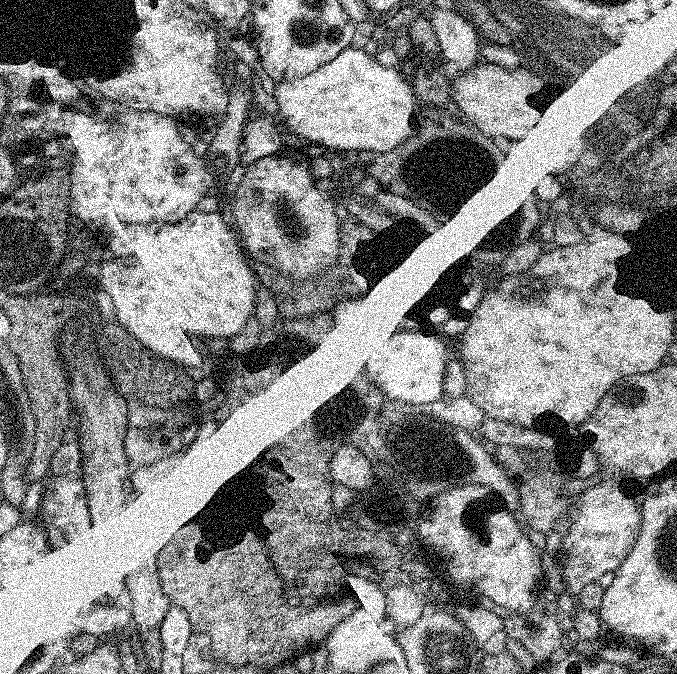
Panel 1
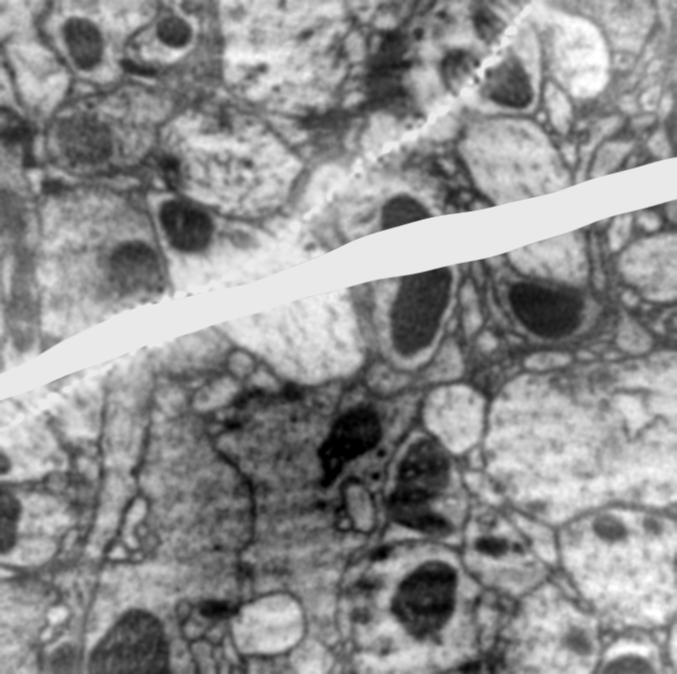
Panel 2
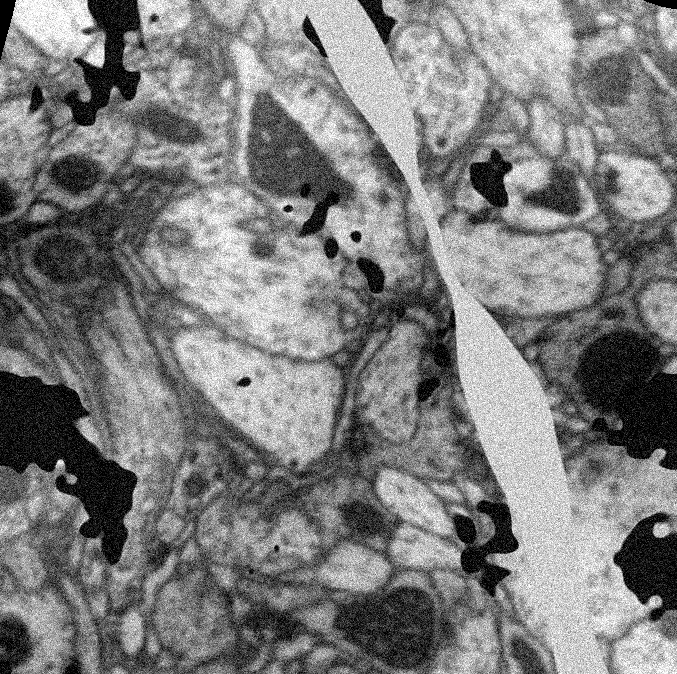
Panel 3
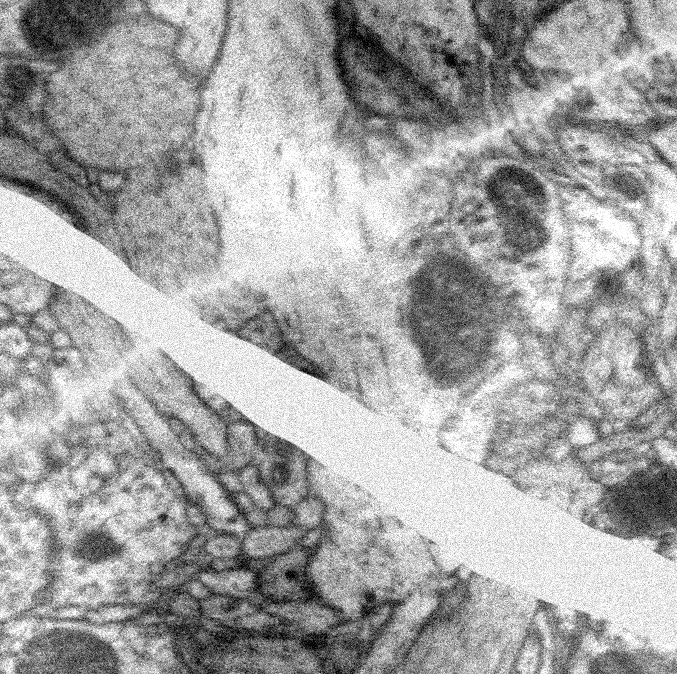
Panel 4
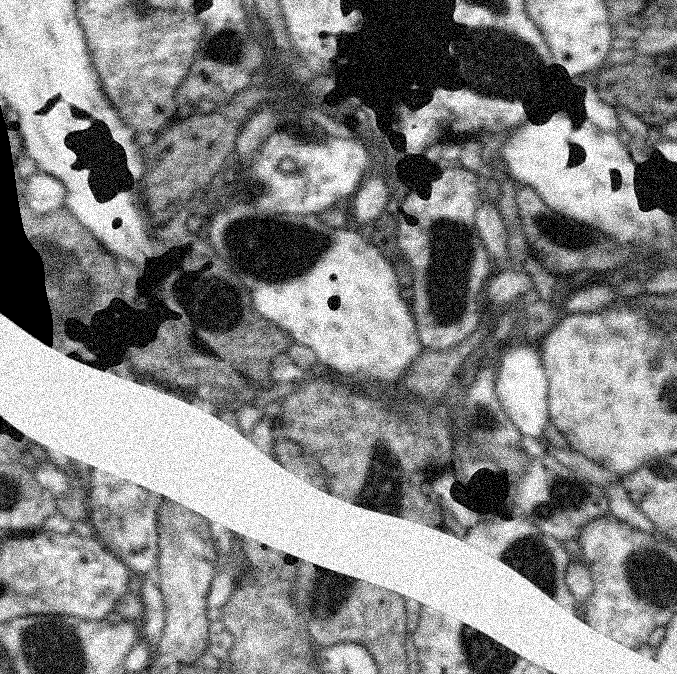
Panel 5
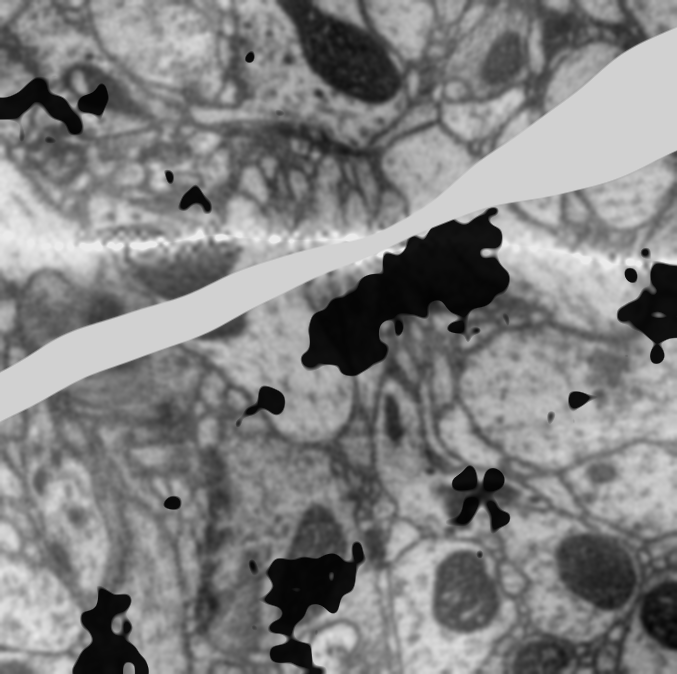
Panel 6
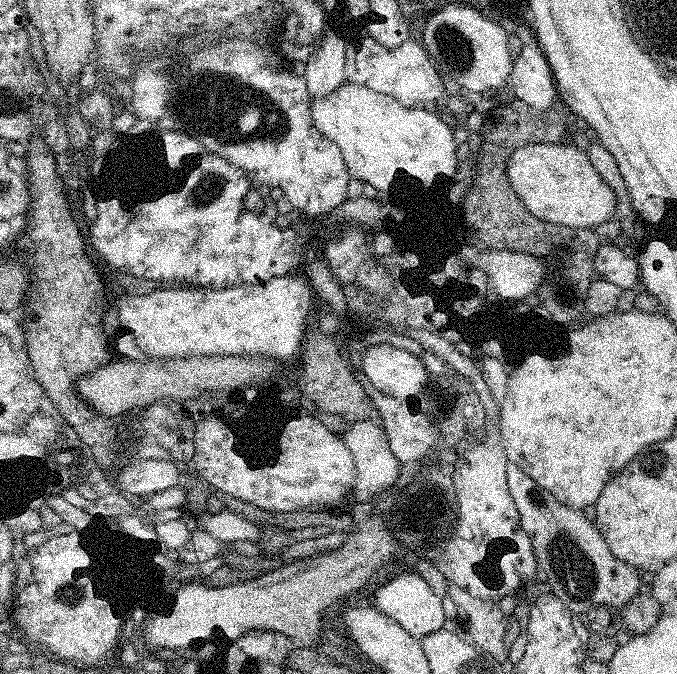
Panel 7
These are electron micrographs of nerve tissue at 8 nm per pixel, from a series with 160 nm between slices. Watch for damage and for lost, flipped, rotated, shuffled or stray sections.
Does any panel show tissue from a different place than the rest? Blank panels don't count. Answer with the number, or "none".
4

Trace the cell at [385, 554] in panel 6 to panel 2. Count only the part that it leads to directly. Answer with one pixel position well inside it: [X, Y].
[357, 501]

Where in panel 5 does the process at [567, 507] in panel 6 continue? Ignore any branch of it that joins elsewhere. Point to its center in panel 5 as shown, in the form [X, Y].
[591, 472]

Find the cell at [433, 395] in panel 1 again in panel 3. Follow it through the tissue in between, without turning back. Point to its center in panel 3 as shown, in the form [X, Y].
[405, 497]

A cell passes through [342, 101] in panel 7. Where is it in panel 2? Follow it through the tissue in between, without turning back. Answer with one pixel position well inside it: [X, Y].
[511, 165]

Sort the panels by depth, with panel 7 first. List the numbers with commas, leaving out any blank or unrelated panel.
7, 3, 1, 2, 5, 6

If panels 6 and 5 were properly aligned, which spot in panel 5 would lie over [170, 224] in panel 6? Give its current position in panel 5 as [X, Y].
[296, 219]

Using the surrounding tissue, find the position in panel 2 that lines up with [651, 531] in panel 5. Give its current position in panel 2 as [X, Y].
[579, 588]

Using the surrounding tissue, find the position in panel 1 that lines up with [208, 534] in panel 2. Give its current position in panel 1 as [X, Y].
[249, 600]

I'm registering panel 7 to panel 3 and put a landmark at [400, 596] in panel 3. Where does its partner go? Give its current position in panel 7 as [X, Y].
[424, 489]

